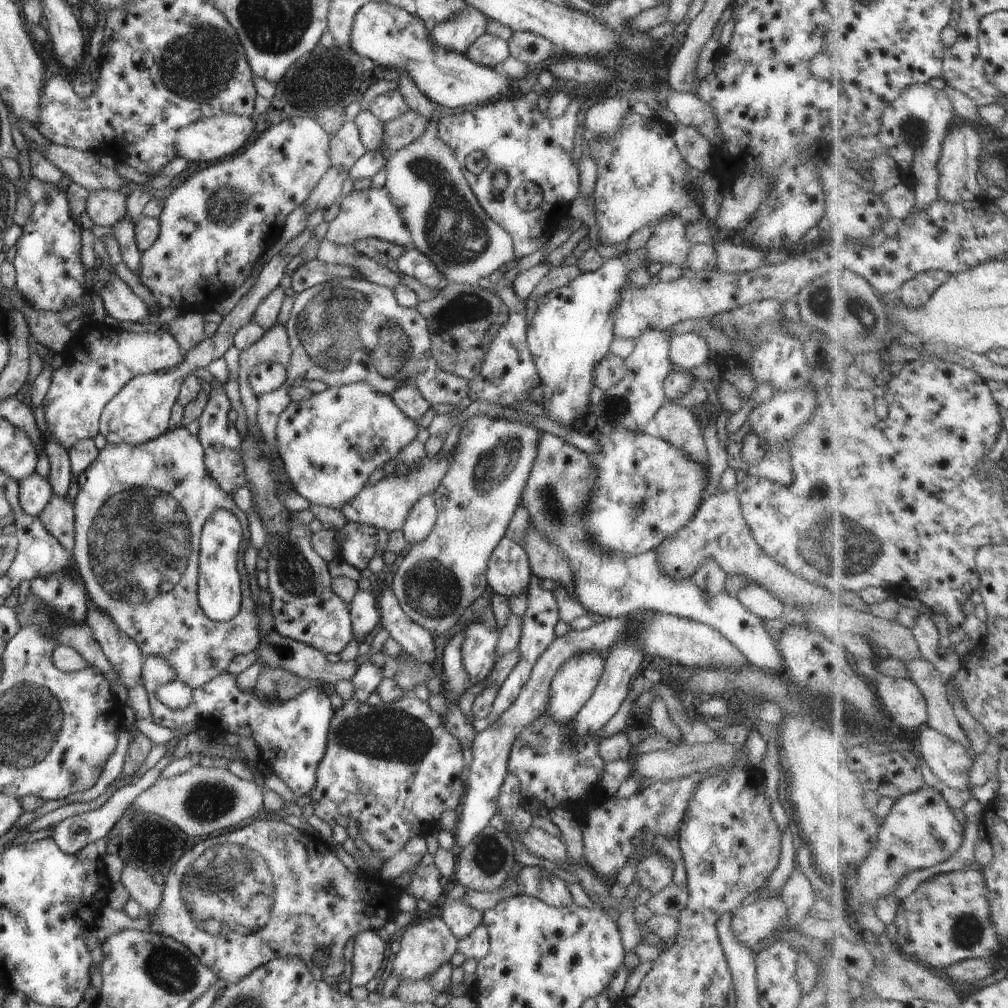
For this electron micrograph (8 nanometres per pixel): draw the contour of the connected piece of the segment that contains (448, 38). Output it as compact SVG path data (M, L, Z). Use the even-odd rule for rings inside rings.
M467 5L457 16L441 22L428 32L431 44L449 52L455 50L465 55L467 48L485 33L487 18L473 6Z

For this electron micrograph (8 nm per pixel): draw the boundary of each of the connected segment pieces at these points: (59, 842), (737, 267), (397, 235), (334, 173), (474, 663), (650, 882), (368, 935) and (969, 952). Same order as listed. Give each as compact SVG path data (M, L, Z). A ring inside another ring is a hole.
M162 756L159 762L157 762L151 769L147 770L137 782L122 786L114 791L109 798L99 808L86 811L79 815L67 817L61 820L54 826L53 832L51 832L51 838L55 841L57 848L68 855L75 855L83 846L104 838L104 836L111 830L111 827L119 820L119 817L125 813L127 808L132 803L132 800L148 786L151 786L160 777L160 772L169 762L171 762L171 756Z
M727 240L712 247L715 250L715 272L745 273L760 268L765 260L764 249L744 248Z
M385 187L369 188L367 190L351 190L343 196L339 204L337 216L331 220L325 231L325 240L337 244L337 246L353 246L353 242L359 242L363 238L377 238L399 244L403 248L413 249L414 246L409 238L409 232L401 220L399 210L389 202L389 194Z
M329 166L303 204L305 216L309 216L313 210L331 207L335 198L341 194L340 191L346 178L348 178L348 172L345 172L345 168Z
M469 622L460 646L460 661L469 683L482 682L493 669L497 637L497 630L487 630L482 622Z
M652 852L650 856L643 857L635 868L634 877L641 890L647 890L651 895L657 894L672 880L674 864L659 852Z
M365 929L354 936L354 947L351 954L352 973L347 984L352 986L364 986L373 976L377 975L379 964L383 960L385 952L384 940L377 931Z
M962 870L940 873L930 880L922 882L906 899L898 911L899 919L891 931L895 944L908 956L922 961L927 966L943 971L953 964L975 958L991 958L995 954L1000 957L1004 952L1001 938L995 932L991 922L991 900L987 898L985 878L980 870Z

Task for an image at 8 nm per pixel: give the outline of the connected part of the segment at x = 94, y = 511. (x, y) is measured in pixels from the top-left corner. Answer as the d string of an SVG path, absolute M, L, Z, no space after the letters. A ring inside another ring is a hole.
M181 426L170 431L166 430L154 439L147 440L147 442L135 446L125 443L105 443L103 448L98 450L97 456L90 462L90 465L76 477L73 477L78 486L77 494L72 498L74 508L74 545L70 553L72 554L74 566L84 582L87 598L95 605L95 608L100 609L101 612L104 612L111 619L117 630L120 630L124 635L135 641L143 656L161 655L172 666L172 669L175 669L175 679L179 679L194 689L205 684L214 676L225 672L227 665L235 656L255 650L261 638L258 634L258 620L254 613L254 604L251 598L249 598L248 574L243 567L243 552L249 542L247 514L237 508L231 499L231 495L224 493L207 474L203 462L203 447L195 435L187 433L187 430ZM217 509L229 511L231 514L234 514L242 530L237 559L239 592L241 595L240 609L239 612L235 613L235 616L222 622L208 619L196 601L197 558L198 550L200 549L200 532L207 517Z

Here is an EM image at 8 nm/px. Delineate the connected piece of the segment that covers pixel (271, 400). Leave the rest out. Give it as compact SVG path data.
M335 277L331 278L330 281L325 281L305 290L302 290L300 293L294 295L294 301L292 302L292 307L288 316L287 321L283 325L286 330L286 335L288 338L288 345L290 346L290 355L286 364L286 377L285 380L281 383L281 386L278 386L275 390L272 390L268 393L263 393L256 398L257 402L257 422L259 430L262 433L262 438L266 444L269 444L273 450L275 450L275 427L276 420L278 419L279 413L285 407L287 401L289 401L287 396L287 391L291 386L297 386L297 380L302 379L311 379L311 380L321 380L324 382L327 387L340 387L349 383L354 382L364 382L367 383L370 387L373 387L377 392L390 394L391 391L394 391L394 388L397 388L401 383L413 383L417 390L421 393L423 399L425 399L429 406L434 404L456 404L461 398L468 394L468 380L455 376L451 373L446 373L444 370L441 370L433 361L430 351L430 340L428 328L426 325L426 320L419 314L415 308L403 308L397 304L395 300L392 289L372 283L363 277Z

